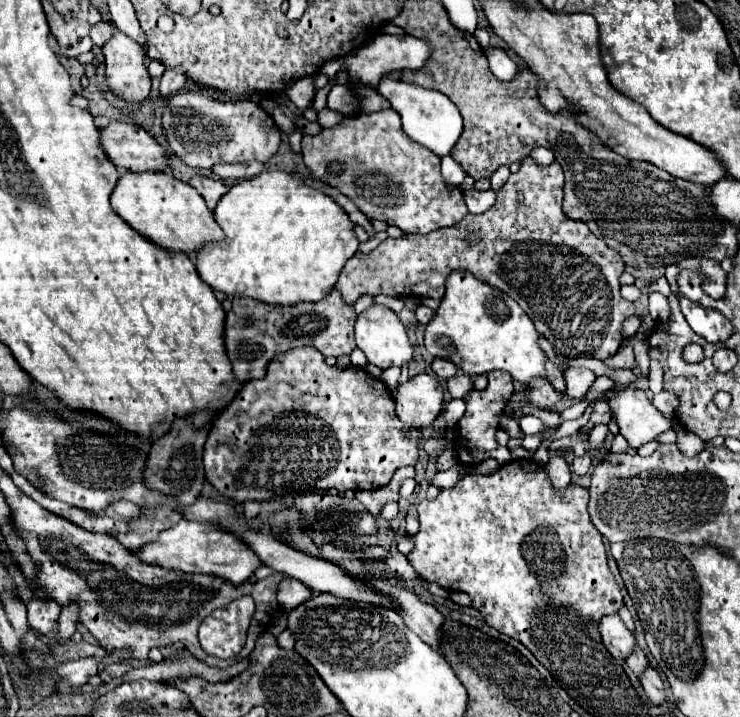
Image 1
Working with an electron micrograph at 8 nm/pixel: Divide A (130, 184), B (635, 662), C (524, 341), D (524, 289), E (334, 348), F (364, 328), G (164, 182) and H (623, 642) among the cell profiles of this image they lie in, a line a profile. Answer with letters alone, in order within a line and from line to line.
A G
B
C
D
E
F
H

